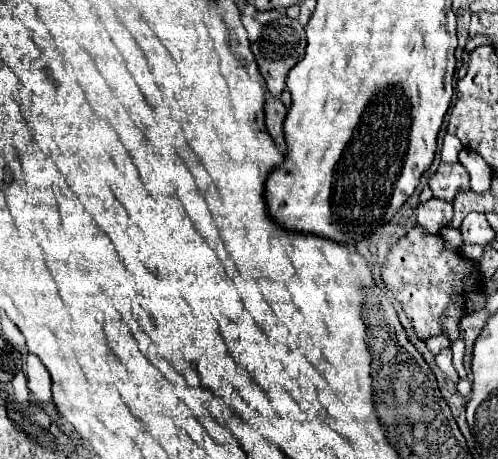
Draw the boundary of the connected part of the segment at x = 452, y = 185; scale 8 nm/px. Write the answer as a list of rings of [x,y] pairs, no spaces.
[[[440,163],[438,171],[428,179],[434,197],[448,203],[454,201],[458,191],[468,189],[468,171],[460,163]]]

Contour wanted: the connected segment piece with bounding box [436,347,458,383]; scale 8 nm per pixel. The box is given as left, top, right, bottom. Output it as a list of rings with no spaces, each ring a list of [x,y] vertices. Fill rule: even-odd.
[[[450,347],[442,349],[442,351],[436,355],[436,365],[446,373],[448,379],[452,379],[454,383],[458,383],[458,373],[456,373],[456,369],[454,369],[454,365],[452,365],[452,349],[450,349]]]

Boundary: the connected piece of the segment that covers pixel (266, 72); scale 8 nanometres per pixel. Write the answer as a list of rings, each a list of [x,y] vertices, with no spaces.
[[[282,15],[276,21],[264,25],[258,41],[252,43],[252,53],[256,57],[260,73],[266,79],[268,91],[274,97],[280,97],[280,93],[286,89],[286,75],[304,57],[304,49],[306,49],[306,35],[304,35],[302,25],[298,21],[286,17],[286,15]]]

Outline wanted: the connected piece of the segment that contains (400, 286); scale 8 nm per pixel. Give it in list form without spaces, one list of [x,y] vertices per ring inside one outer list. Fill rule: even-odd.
[[[416,227],[392,247],[382,267],[382,279],[404,307],[408,319],[414,325],[414,331],[422,339],[442,333],[438,319],[448,307],[450,295],[462,295],[468,299],[476,291],[482,291],[482,281],[470,275],[470,265],[466,259],[462,259],[460,253],[444,249],[440,235],[420,235]]]

